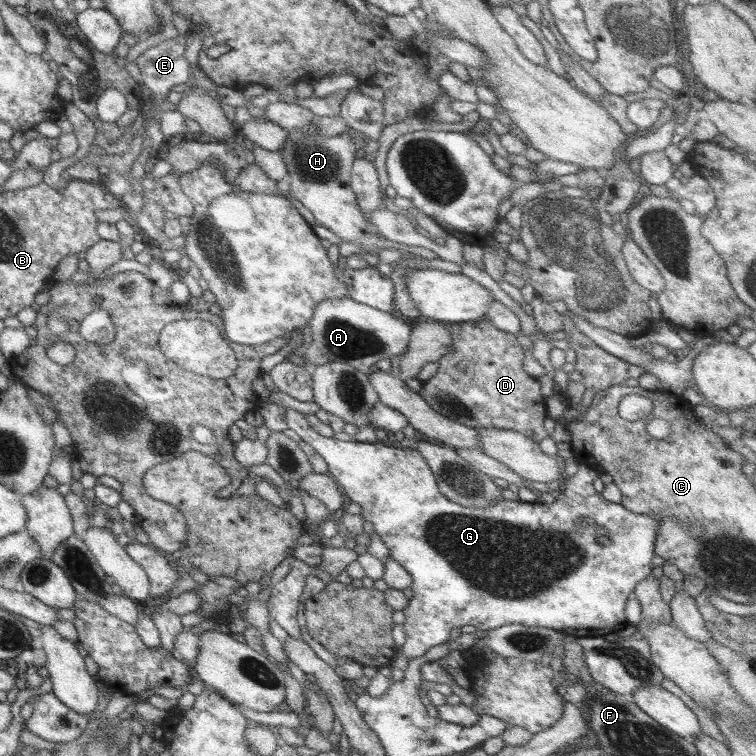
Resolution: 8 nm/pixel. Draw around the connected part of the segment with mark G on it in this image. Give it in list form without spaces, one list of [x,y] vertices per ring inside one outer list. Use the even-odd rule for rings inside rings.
[[[286,408],[287,428],[294,430],[302,442],[310,444],[312,450],[316,454],[320,454],[326,462],[327,475],[330,478],[334,478],[337,482],[340,492],[346,496],[348,504],[358,504],[360,506],[361,518],[370,522],[374,527],[374,533],[376,533],[382,542],[390,550],[390,559],[394,560],[399,566],[405,568],[410,574],[412,592],[414,597],[408,602],[408,606],[403,610],[405,614],[405,622],[403,623],[405,632],[406,643],[400,648],[402,655],[405,658],[420,659],[425,656],[425,653],[432,647],[438,646],[441,643],[446,643],[450,639],[450,632],[452,628],[461,628],[466,624],[474,626],[475,630],[494,630],[495,628],[508,625],[508,624],[520,624],[527,627],[542,627],[546,629],[552,629],[560,631],[562,633],[568,633],[573,630],[580,630],[580,636],[584,636],[584,632],[592,632],[592,630],[598,630],[600,632],[606,632],[606,634],[612,632],[618,632],[621,628],[628,625],[628,620],[624,616],[624,607],[626,607],[626,601],[632,598],[634,588],[642,580],[652,575],[652,558],[654,551],[654,544],[658,536],[659,523],[661,522],[661,516],[659,514],[633,514],[628,512],[624,506],[618,503],[606,502],[556,502],[552,501],[551,504],[541,504],[539,502],[520,502],[508,499],[498,500],[494,502],[493,506],[486,509],[472,509],[459,506],[458,503],[450,501],[444,494],[440,494],[438,490],[438,484],[436,484],[436,478],[430,470],[430,466],[426,464],[426,460],[422,458],[422,454],[417,449],[407,448],[394,448],[390,444],[387,446],[384,442],[380,443],[364,443],[359,441],[348,441],[341,443],[334,437],[326,438],[322,434],[318,434],[314,428],[310,428],[308,420],[306,420],[306,414],[301,413],[292,408]],[[586,518],[594,520],[596,522],[606,522],[604,526],[608,528],[608,536],[606,536],[606,530],[602,534],[596,534],[598,538],[596,540],[590,540],[590,538],[584,538],[584,534],[580,532],[580,526],[588,524]]]

